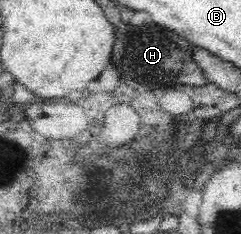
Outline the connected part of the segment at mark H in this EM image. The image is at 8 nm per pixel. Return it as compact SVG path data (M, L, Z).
M151 20L147 25L127 25L125 33L116 29L115 44L112 48L110 64L119 71L121 81L135 89L161 89L177 83L204 85L204 74L192 57L192 45L169 28L161 27Z

